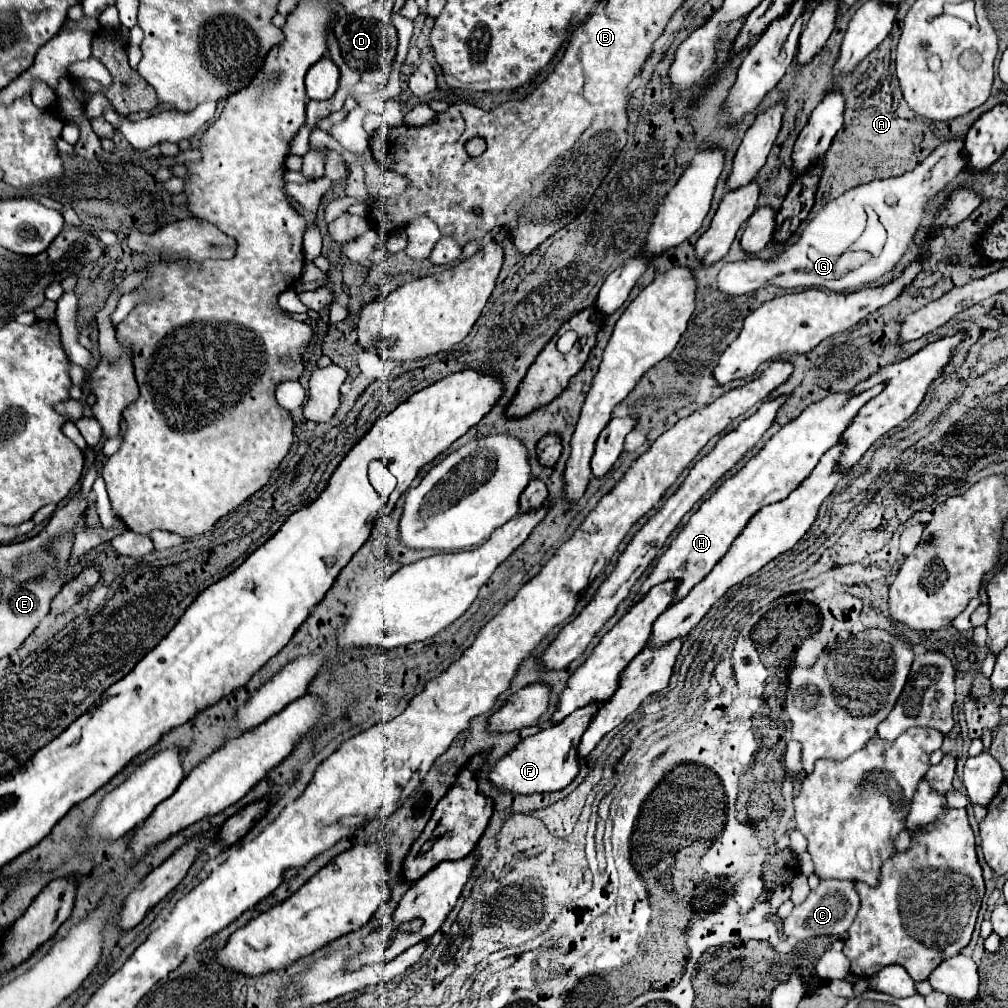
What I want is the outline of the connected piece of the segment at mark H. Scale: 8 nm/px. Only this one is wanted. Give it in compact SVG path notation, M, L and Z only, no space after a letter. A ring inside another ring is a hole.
M874 386L858 396L846 394L832 394L812 406L808 406L796 420L782 426L766 444L764 448L754 454L746 466L732 478L724 480L722 486L702 502L700 510L694 512L688 520L688 524L682 528L682 532L672 540L670 548L660 556L654 572L648 576L648 580L640 586L636 592L632 604L642 600L646 592L666 580L676 582L676 600L678 602L684 594L688 594L714 566L716 562L728 552L730 544L736 540L736 536L744 530L748 520L766 504L774 504L784 500L792 490L796 490L804 478L810 476L818 460L824 456L828 448L836 444L840 434L848 428L852 418L858 414L858 410L874 398L882 386Z

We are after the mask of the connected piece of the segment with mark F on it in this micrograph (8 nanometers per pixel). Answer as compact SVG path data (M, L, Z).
M590 704L588 708L578 708L572 716L568 716L568 720L562 720L556 726L550 726L534 736L520 740L512 752L508 752L504 758L500 758L490 768L490 774L488 774L490 784L496 786L500 792L522 794L522 796L556 792L556 790L566 788L578 774L580 760L578 760L576 748L580 744L584 730L590 724L592 714L596 714L598 708L600 708L600 704Z

